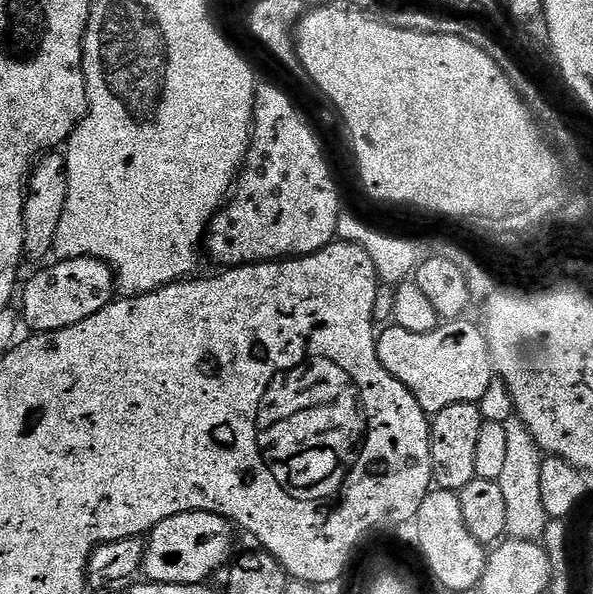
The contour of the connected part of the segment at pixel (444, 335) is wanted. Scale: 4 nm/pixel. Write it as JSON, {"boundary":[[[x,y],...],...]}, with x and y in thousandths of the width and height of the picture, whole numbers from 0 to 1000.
{"boundary":[[[755,540],[725,561],[705,564],[666,547],[639,559],[634,593],[651,621],[702,670],[715,697],[734,702],[740,692],[781,678],[808,680],[833,645],[830,603],[815,556],[784,540]]]}

